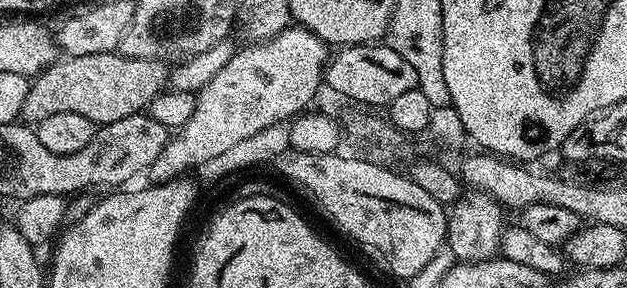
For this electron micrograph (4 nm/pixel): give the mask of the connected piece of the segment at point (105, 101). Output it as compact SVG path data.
M117 50L108 53L88 53L84 57L59 58L51 67L45 67L39 75L33 76L28 97L24 97L24 109L21 122L37 125L44 117L52 117L55 113L80 113L80 117L88 117L95 125L124 121L124 117L141 115L164 91L168 83L168 67L161 59L137 59L119 53Z

